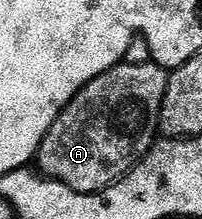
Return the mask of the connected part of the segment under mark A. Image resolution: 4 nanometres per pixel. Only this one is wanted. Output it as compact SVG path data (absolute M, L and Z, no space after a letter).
M151 60L140 66L120 64L97 76L75 95L68 106L63 107L57 120L43 137L37 155L38 169L52 182L60 182L70 190L76 190L78 194L97 194L115 185L138 166L156 145L159 109L165 100L168 77L168 71L162 66L156 66Z

